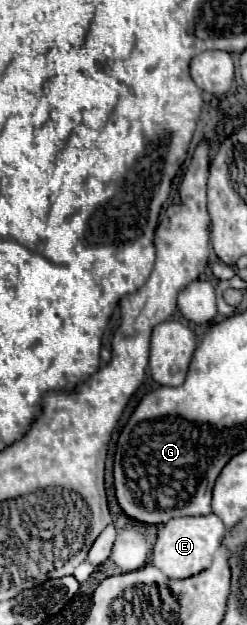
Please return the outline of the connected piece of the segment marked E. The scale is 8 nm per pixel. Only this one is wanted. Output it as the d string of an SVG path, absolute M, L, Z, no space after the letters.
M214 513L204 517L176 517L158 527L158 541L152 553L152 565L156 565L170 579L188 579L208 569L216 549L224 539L226 527Z

